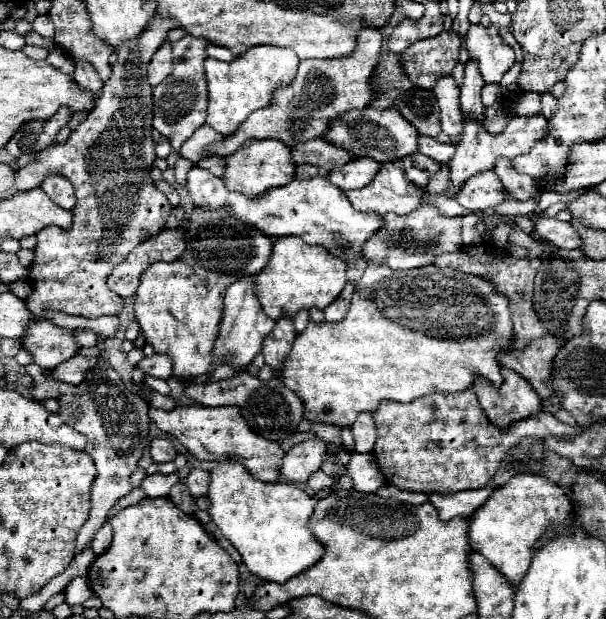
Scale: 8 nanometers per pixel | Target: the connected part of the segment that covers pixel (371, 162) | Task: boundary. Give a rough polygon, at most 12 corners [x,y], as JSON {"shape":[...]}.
{"shape":[[354,158],[328,178],[340,190],[366,186],[382,164]]}

